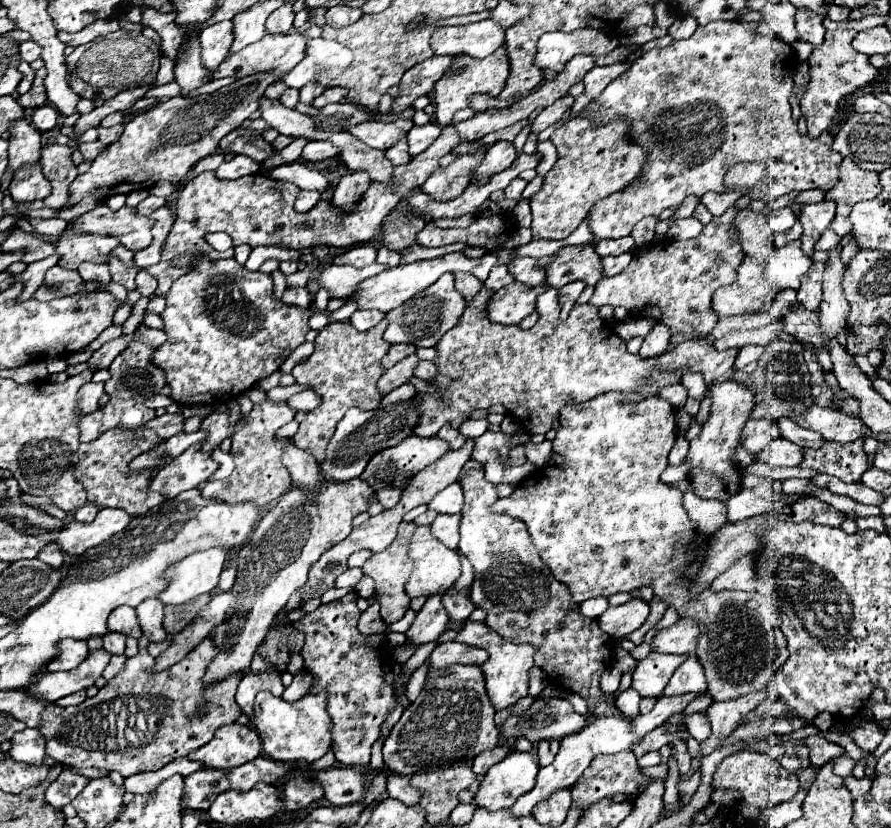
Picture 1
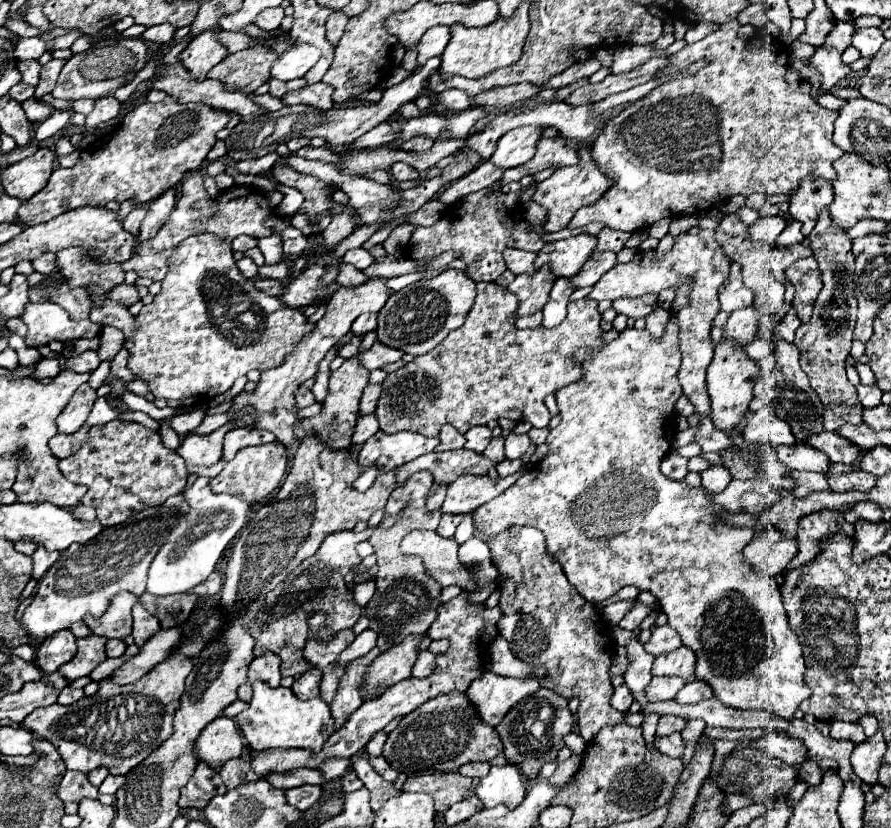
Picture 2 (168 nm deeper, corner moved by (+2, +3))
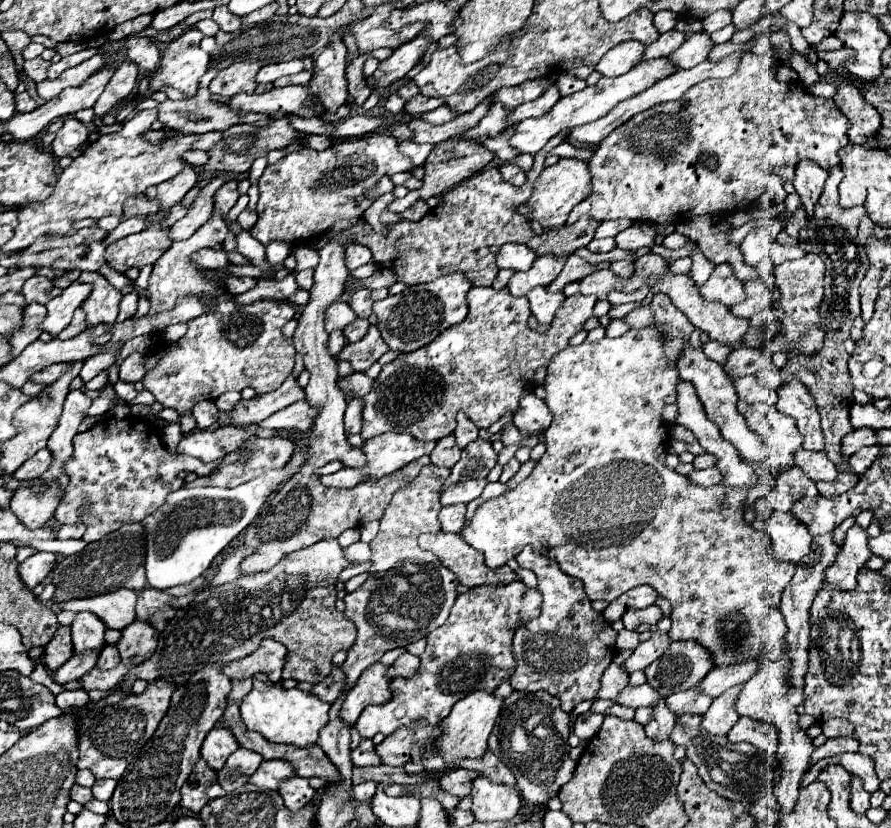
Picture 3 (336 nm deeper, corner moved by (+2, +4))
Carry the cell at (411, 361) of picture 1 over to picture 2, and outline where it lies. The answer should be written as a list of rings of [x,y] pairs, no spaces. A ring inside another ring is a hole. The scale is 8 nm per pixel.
[[[367,384],[365,390],[363,390],[363,398],[361,398],[361,416],[365,414],[371,414],[375,408],[377,408],[377,400],[383,392],[383,384]]]

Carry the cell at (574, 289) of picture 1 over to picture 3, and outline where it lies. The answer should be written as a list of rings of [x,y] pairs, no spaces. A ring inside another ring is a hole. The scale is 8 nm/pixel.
[[[535,287],[533,291],[529,291],[527,299],[529,299],[531,315],[539,323],[551,323],[555,317],[555,311],[563,303],[565,295],[563,293],[549,293],[549,291],[545,291],[545,287]]]

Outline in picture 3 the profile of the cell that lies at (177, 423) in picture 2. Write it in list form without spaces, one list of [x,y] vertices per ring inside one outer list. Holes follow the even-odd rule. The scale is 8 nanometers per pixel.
[[[201,401],[201,403],[197,403],[195,409],[193,409],[193,417],[195,417],[199,429],[211,427],[211,425],[217,421],[217,415],[221,415],[221,411],[219,411],[217,405],[211,403],[211,401]]]

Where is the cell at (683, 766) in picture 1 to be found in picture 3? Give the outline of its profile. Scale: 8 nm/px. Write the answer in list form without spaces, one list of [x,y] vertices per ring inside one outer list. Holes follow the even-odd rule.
[[[663,699],[661,703],[653,705],[653,715],[651,715],[649,723],[645,725],[645,733],[651,739],[669,739],[673,725],[675,725],[675,717],[671,715],[671,711],[667,709],[667,703]]]

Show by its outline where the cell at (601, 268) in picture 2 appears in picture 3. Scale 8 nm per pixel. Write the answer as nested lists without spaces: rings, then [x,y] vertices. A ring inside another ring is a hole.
[[[571,255],[563,267],[563,271],[557,275],[557,279],[553,279],[553,283],[549,283],[545,289],[547,291],[561,291],[567,283],[573,283],[573,281],[581,281],[583,277],[587,277],[589,273],[593,273],[597,269],[597,265],[591,265],[587,263],[585,259],[581,259],[579,255]]]

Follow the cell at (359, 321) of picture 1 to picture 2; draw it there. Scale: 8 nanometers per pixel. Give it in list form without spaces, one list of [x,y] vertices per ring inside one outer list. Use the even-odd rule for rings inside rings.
[[[361,314],[361,316],[353,322],[351,332],[357,334],[357,336],[361,336],[361,334],[365,334],[365,332],[369,332],[369,330],[375,330],[375,328],[377,328],[377,314]]]

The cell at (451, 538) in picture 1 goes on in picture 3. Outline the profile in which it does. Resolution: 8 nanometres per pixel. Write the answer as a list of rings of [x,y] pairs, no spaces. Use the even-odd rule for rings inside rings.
[[[463,503],[443,507],[439,511],[441,529],[449,531],[449,533],[459,533],[461,527],[463,527],[463,523],[465,523],[465,509],[467,509],[467,505],[463,505]]]

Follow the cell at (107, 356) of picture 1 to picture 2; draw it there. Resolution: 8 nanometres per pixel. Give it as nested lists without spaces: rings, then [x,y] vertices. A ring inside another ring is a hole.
[[[89,350],[89,352],[83,352],[67,360],[67,368],[73,372],[93,372],[99,364],[101,364],[101,358],[97,350]]]

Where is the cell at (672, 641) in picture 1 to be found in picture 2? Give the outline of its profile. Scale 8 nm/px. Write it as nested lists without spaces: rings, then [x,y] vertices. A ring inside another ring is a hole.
[[[657,626],[651,634],[651,640],[645,644],[645,650],[653,656],[659,656],[663,652],[673,652],[681,646],[681,636],[677,634],[677,630],[669,628],[669,626]]]

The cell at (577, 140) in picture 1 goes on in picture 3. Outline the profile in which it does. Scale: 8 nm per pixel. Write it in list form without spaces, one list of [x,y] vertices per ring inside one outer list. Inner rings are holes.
[[[559,159],[555,165],[545,167],[539,179],[535,181],[533,195],[527,203],[517,207],[521,215],[525,215],[529,221],[539,221],[543,229],[557,229],[567,221],[567,215],[575,205],[579,205],[591,191],[591,175],[585,161],[579,159]]]

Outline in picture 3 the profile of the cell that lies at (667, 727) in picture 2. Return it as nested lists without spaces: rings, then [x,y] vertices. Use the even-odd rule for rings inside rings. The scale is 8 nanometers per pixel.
[[[691,687],[687,691],[667,697],[667,705],[675,715],[681,715],[681,713],[703,715],[711,703],[713,703],[713,699],[709,699],[707,695],[701,695],[701,691],[697,691],[697,687]]]

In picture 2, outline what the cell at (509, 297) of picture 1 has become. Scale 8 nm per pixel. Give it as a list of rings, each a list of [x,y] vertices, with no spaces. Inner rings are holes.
[[[543,266],[533,276],[519,274],[507,286],[507,290],[513,292],[519,298],[519,304],[521,304],[521,314],[517,314],[517,318],[529,316],[529,314],[541,310],[549,300],[549,290],[551,290],[553,282],[555,282],[555,278],[549,272],[549,266]]]

